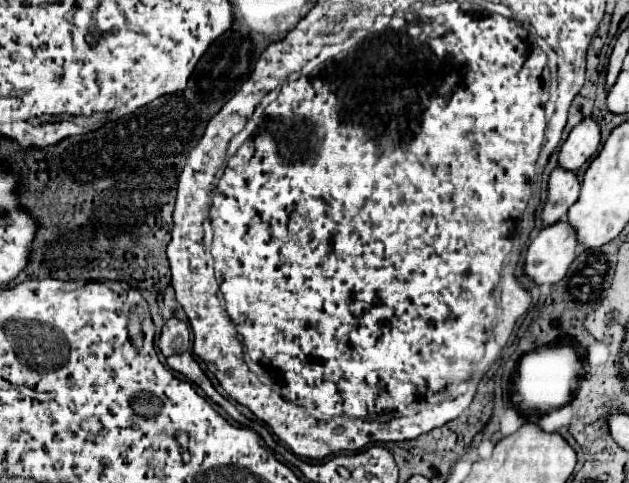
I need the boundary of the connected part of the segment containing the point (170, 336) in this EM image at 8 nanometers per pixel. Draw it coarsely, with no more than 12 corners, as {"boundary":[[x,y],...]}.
{"boundary":[[168,319],[160,351],[170,357],[190,349],[190,327]]}

